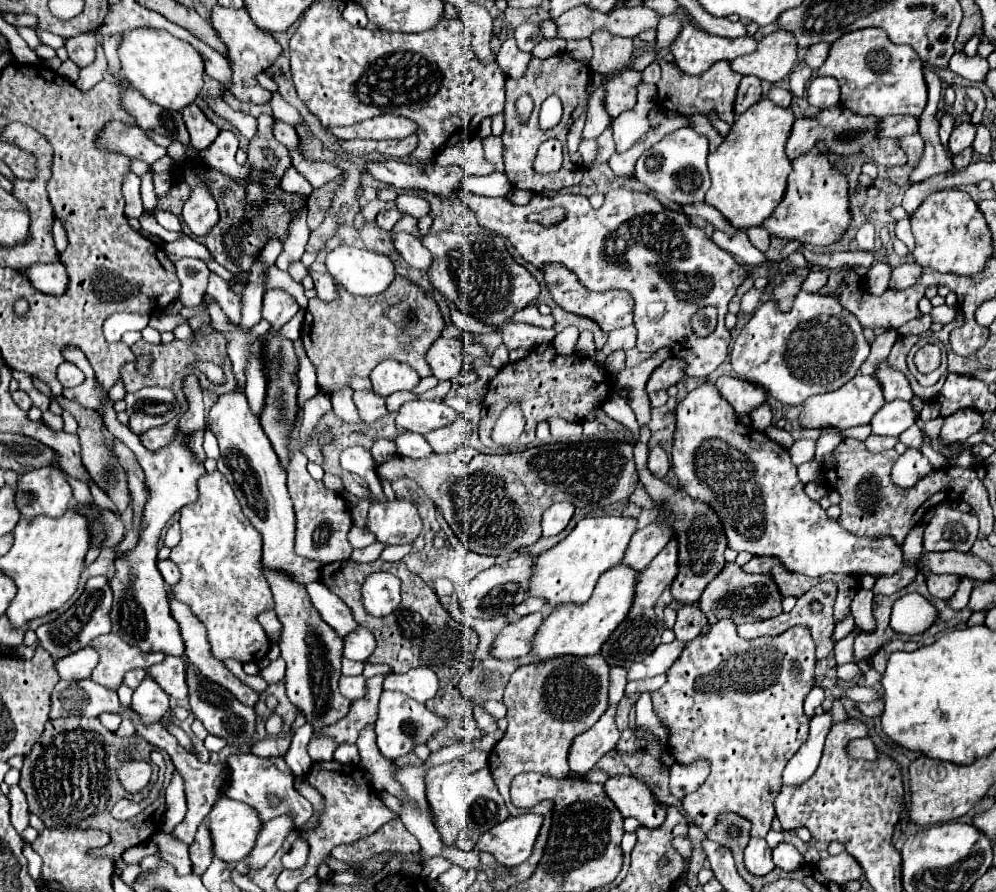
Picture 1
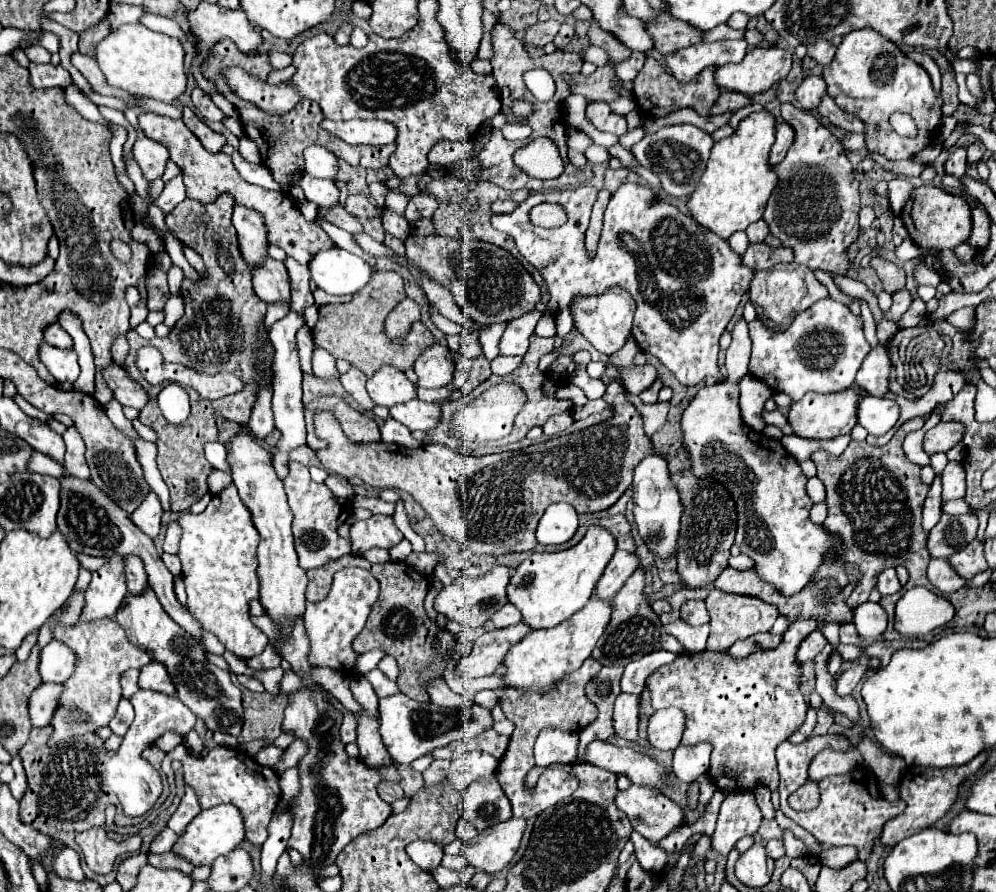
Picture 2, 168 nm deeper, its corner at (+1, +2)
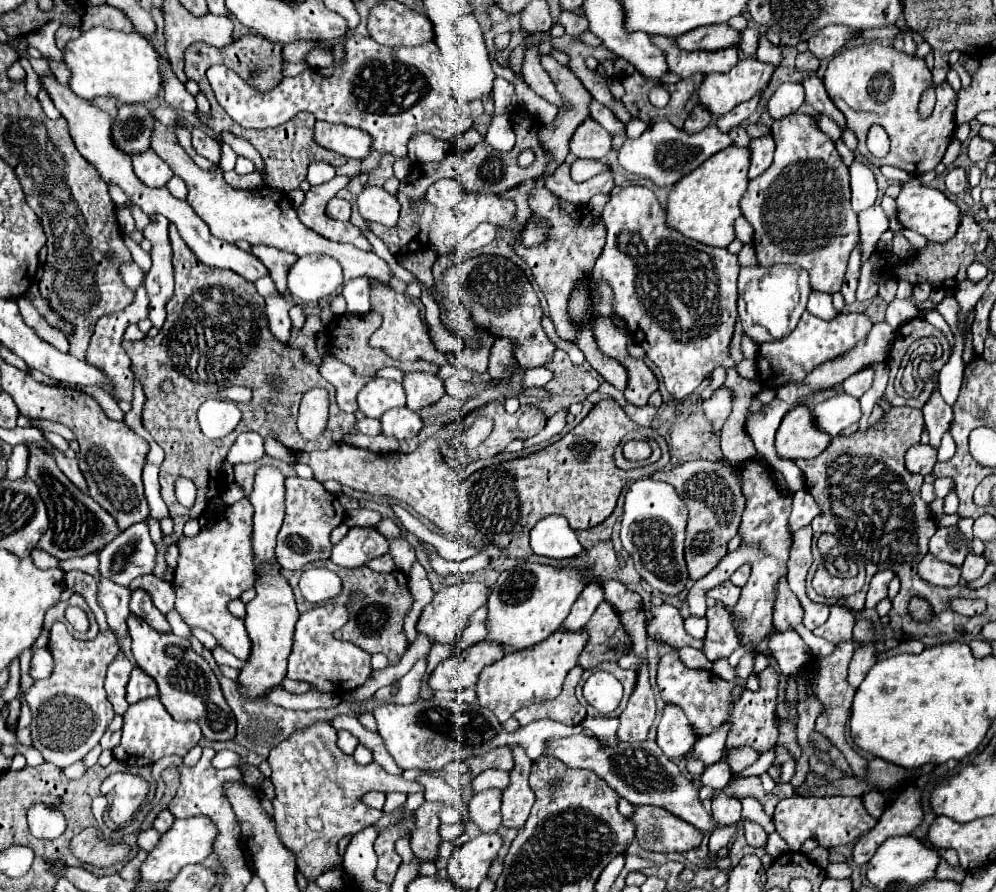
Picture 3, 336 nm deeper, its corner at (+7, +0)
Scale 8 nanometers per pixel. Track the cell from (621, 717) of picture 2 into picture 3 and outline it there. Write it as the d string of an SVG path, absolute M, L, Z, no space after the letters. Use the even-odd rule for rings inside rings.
M586 717L586 729L598 739L602 741L604 745L610 745L610 747L616 747L620 741L618 741L618 725L620 721L618 719L608 719L608 717L602 717L602 719L592 719L592 717Z

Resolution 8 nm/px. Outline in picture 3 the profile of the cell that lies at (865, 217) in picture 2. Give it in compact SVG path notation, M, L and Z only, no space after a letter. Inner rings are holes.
M860 161L850 165L850 187L854 213L862 213L876 203L876 179L868 165Z

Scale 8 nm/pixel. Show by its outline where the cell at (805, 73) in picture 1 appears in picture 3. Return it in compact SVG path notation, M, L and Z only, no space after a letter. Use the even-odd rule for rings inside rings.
M810 51L798 53L798 57L796 57L796 69L798 69L800 73L812 73L812 71L816 71L818 67L820 67L820 61L814 59Z

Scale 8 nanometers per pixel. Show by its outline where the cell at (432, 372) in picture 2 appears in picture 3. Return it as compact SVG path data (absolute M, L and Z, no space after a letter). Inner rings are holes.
M414 371L408 373L402 381L406 395L408 395L408 409L420 411L426 405L436 403L444 395L444 381L440 381L438 375Z

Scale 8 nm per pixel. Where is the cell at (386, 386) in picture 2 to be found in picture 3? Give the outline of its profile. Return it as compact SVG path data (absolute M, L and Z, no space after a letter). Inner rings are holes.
M374 377L358 393L358 405L360 405L360 411L366 413L366 417L380 419L382 413L386 413L388 409L406 405L404 387L402 383Z

